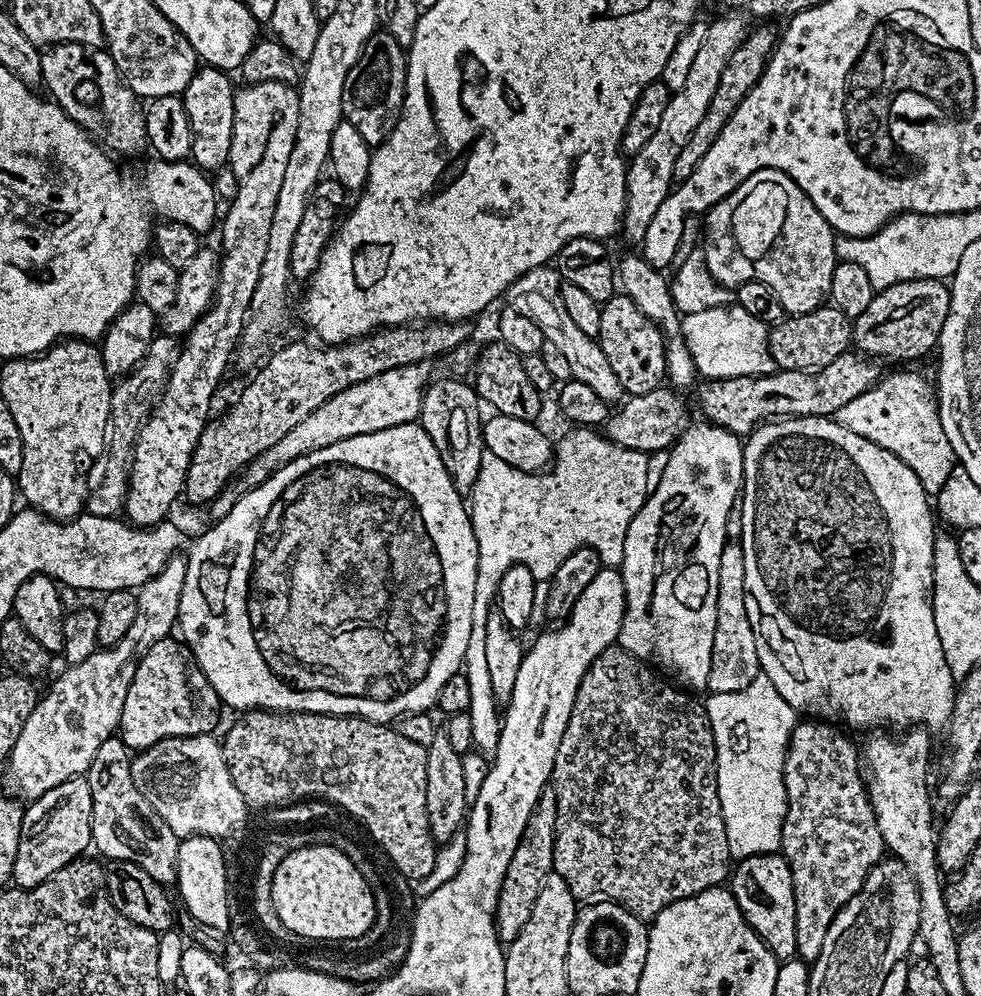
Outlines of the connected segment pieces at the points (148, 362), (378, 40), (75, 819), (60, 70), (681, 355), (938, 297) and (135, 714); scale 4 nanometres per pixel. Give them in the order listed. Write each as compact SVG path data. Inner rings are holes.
M158 334L152 339L150 350L146 350L143 365L133 368L127 376L121 376L113 383L108 419L110 431L106 437L104 453L93 460L88 472L88 514L115 517L121 511L128 493L128 473L132 466L132 449L136 446L136 436L156 401L164 393L177 351L177 337Z
M383 30L372 32L366 46L362 46L362 54L358 54L358 62L350 66L350 74L346 74L346 86L342 90L343 119L354 126L369 145L381 144L394 130L396 119L400 117L400 108L404 105L407 73L408 57L405 48L398 42L398 38L394 38L394 34Z
M83 775L74 776L53 789L46 790L36 800L31 801L24 809L22 822L22 838L18 842L18 858L14 861L12 880L21 888L38 886L46 878L50 878L62 866L70 861L83 857L92 844L92 799L90 786Z
M58 44L45 47L40 61L40 78L43 87L48 87L47 95L109 153L117 157L136 156L148 148L141 97L128 89L124 77L112 63L111 54L106 50L89 50L81 44Z
M643 255L628 256L624 261L618 264L618 284L622 289L623 295L629 296L664 333L666 340L666 380L673 389L685 390L692 383L695 385L698 380L698 373L695 368L694 360L690 356L690 351L686 348L686 342L680 335L681 314L676 311L675 304L671 298L669 281L664 278L663 271L651 268L644 260Z
M944 280L898 282L889 288L879 289L870 306L854 317L852 344L857 353L880 362L920 360L931 348L933 351L939 345L949 310L950 288Z
M167 638L155 642L138 662L133 681L123 703L118 735L130 750L143 750L171 736L202 736L215 733L220 720L222 701L210 686L206 674L196 664L196 658L179 639Z

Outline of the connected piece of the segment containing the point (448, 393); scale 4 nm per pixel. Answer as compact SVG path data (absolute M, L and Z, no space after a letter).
M444 376L441 380L433 379L425 387L418 423L426 430L430 442L434 442L434 450L438 450L438 458L442 458L452 485L460 493L468 494L478 478L482 454L486 451L482 415L480 416L482 404L476 395L475 387L469 381L467 384L464 378L452 376Z

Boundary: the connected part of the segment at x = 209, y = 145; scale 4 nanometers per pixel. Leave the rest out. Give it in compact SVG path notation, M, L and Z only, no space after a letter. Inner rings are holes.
M211 66L197 67L190 86L182 93L186 114L190 118L192 131L191 159L201 170L219 170L228 163L230 142L234 134L234 98L236 92L228 81L229 73Z

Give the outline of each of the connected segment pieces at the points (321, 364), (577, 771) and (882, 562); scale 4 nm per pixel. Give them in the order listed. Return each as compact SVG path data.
M430 320L417 324L397 324L384 326L375 332L369 332L366 336L358 336L343 344L330 344L327 347L315 348L312 344L288 344L280 348L260 368L260 373L253 378L252 384L248 384L240 392L236 405L225 414L221 420L213 419L204 428L204 433L198 438L196 449L192 455L192 461L188 467L188 473L184 479L183 499L192 504L207 505L220 495L226 481L237 470L243 469L278 438L286 438L306 414L318 410L322 402L334 398L342 390L346 390L351 384L366 382L366 378L374 378L386 370L394 370L398 366L410 366L411 364L423 364L432 361L434 356L450 354L453 349L469 339L473 325L463 320Z
M619 646L602 650L602 654L598 654L598 658L594 658L594 662L586 670L574 698L570 722L566 722L566 730L558 742L558 754L554 758L550 781L551 791L556 793L556 833L552 867L558 875L566 878L566 886L570 886L576 897L615 900L639 920L651 922L666 906L696 896L707 888L719 888L729 879L734 867L734 857L726 838L726 822L718 798L714 734L705 705L688 696L691 695L685 689L669 682L663 675L653 671L645 661Z
M794 416L761 422L748 433L743 446L744 482L738 500L738 542L746 558L744 601L746 614L750 614L750 626L754 626L761 673L774 682L774 690L786 698L795 712L821 722L845 720L852 728L876 728L872 730L887 729L884 728L887 724L893 724L896 730L908 730L913 726L923 726L928 730L947 729L954 710L958 681L952 677L942 650L942 638L938 638L934 624L932 567L938 540L936 528L932 525L934 508L918 475L890 450L836 424L827 416Z

